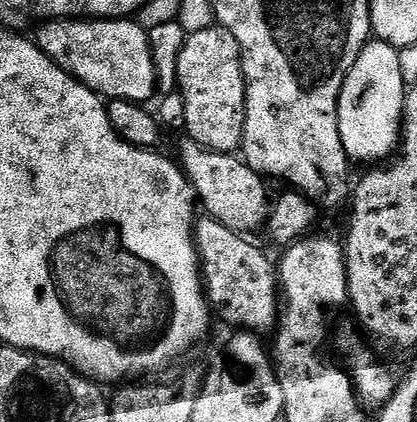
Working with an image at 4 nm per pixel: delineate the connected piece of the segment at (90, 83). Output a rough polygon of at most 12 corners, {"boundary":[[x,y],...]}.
{"boundary":[[137,19],[48,20],[39,51],[110,102],[158,79]]}

